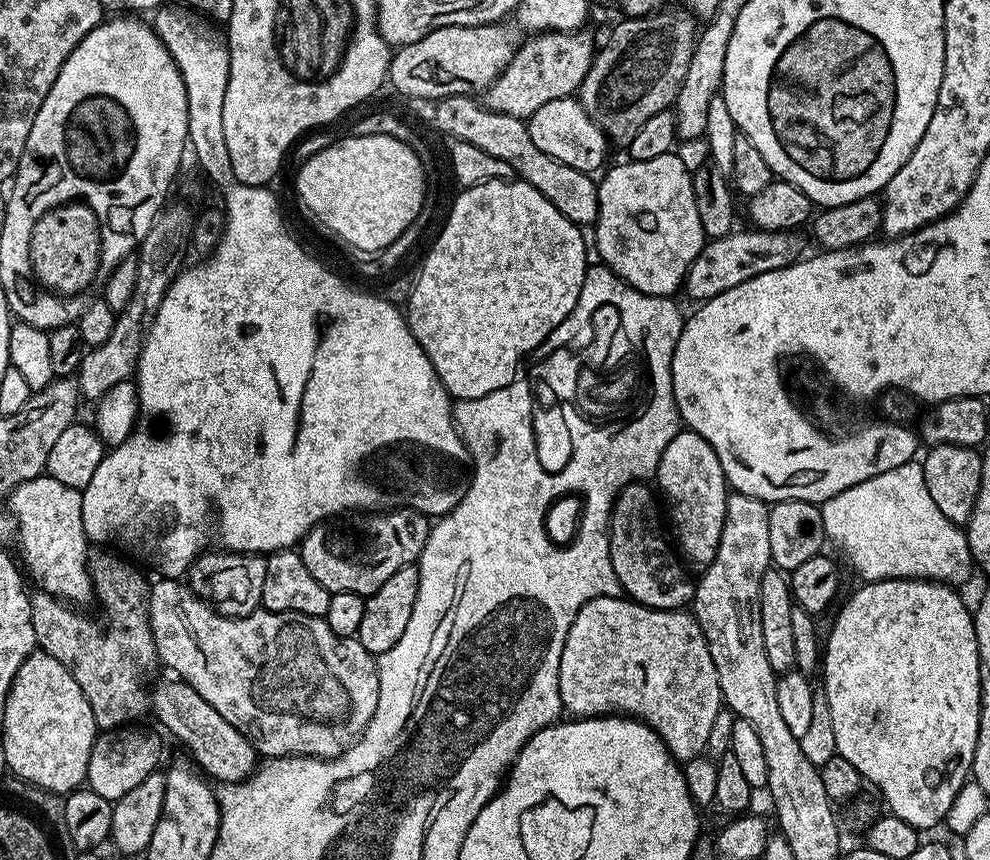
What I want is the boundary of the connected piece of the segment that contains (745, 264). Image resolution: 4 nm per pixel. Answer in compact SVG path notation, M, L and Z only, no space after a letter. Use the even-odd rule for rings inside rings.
M733 230L728 236L709 239L704 249L694 258L690 270L684 275L683 291L695 302L712 302L722 298L726 290L734 290L734 286L742 286L750 278L758 274L766 274L770 270L785 268L795 264L805 255L804 240L799 231L762 232Z

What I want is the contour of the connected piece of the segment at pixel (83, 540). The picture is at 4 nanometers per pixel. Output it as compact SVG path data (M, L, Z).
M50 475L35 476L30 482L22 482L22 486L14 489L6 497L6 507L16 519L16 540L20 544L19 559L24 559L23 567L37 580L39 591L49 592L73 606L88 606L93 603L92 573L90 571L90 541L86 530L82 526L82 498L83 491L70 486L62 486L58 478Z

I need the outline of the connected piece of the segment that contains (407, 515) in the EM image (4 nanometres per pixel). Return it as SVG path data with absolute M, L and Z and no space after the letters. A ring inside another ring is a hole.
M407 506L395 510L356 510L343 518L314 525L300 541L298 551L302 562L306 562L306 570L322 582L327 592L349 592L367 598L402 566L419 561L429 531L429 517Z

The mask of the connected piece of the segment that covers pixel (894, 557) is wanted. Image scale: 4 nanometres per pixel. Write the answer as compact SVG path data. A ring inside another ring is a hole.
M923 463L894 466L894 470L866 478L866 482L824 501L820 513L825 537L848 555L861 581L935 580L961 586L974 572L968 533L950 522L930 498Z

